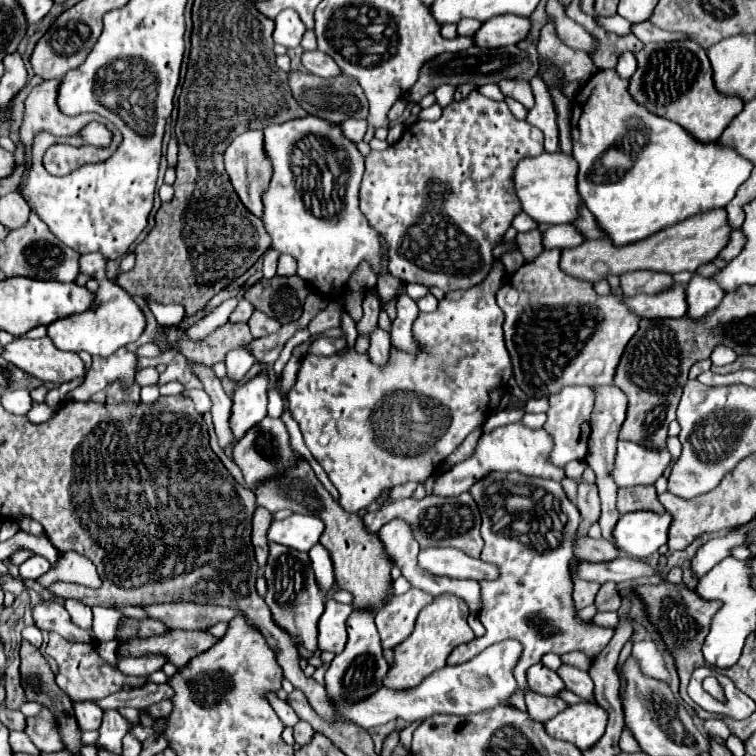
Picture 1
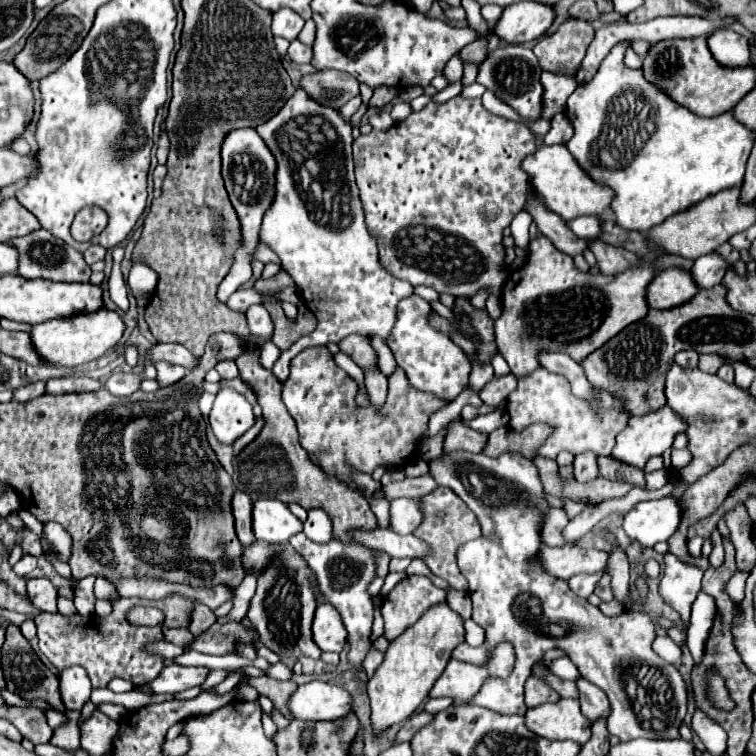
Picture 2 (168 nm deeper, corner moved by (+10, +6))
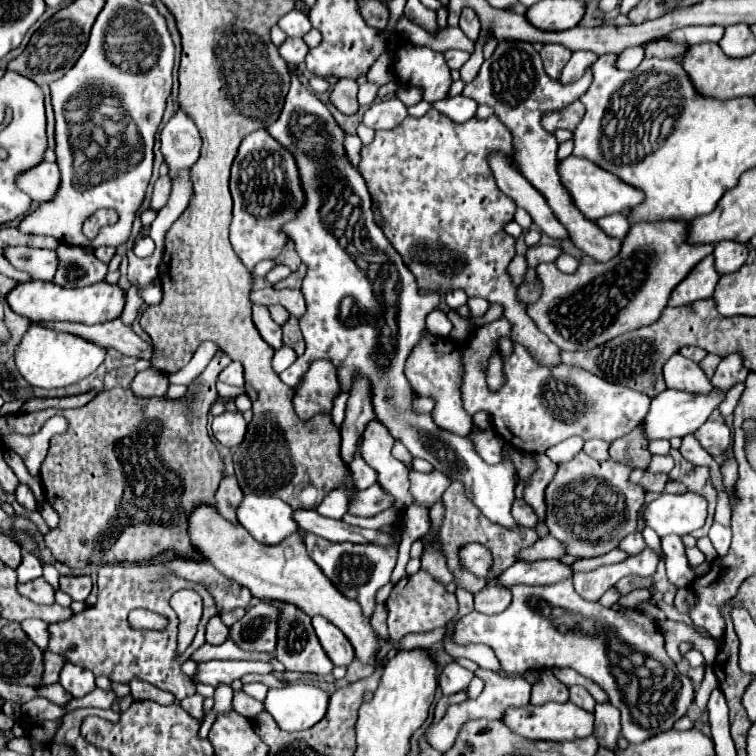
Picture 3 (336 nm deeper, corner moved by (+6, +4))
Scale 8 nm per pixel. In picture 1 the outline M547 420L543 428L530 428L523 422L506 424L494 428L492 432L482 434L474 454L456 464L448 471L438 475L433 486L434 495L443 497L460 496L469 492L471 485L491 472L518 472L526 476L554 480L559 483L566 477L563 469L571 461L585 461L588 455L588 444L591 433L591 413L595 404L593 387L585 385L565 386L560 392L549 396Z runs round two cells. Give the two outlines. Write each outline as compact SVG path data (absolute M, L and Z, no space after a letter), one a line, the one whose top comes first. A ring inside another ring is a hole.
M585 385L565 386L560 392L549 396L547 406L546 432L551 434L553 449L549 452L549 463L564 467L571 461L585 461L591 433L591 413L595 404L593 387Z
M518 421L513 424L506 424L500 428L494 428L492 432L482 434L478 440L478 446L474 454L456 464L448 471L438 475L436 483L433 486L434 495L443 497L460 496L464 492L469 492L471 485L491 472L518 472L526 476L543 478L543 480L554 480L559 483L566 477L563 467L551 465L549 463L549 452L553 449L553 439L551 434L543 428L530 428L523 422Z

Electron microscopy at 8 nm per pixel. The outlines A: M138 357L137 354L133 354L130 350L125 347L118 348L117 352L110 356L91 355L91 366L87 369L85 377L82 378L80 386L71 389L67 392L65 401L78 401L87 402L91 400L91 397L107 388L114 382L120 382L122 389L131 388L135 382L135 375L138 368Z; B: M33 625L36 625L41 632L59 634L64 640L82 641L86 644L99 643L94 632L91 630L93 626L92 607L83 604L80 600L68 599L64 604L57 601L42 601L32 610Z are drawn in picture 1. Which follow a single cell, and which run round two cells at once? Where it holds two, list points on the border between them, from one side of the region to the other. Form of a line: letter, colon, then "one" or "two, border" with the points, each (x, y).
A: one
B: two, border (63, 605), (73, 623), (82, 628), (90, 629)

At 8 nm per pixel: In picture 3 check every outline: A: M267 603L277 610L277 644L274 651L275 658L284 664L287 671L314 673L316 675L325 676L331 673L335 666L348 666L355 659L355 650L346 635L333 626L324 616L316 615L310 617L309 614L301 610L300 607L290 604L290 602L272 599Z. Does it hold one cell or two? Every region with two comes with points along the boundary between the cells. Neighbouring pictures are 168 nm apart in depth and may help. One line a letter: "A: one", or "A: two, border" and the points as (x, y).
A: two, border (312, 617), (311, 623), (320, 646), (335, 664)

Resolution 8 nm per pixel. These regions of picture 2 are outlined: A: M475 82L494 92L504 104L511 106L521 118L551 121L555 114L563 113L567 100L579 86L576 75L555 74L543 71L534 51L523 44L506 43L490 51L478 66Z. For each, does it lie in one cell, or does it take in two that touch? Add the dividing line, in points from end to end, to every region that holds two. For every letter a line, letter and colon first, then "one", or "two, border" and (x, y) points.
A: two, border (542, 70), (539, 79), (540, 85), (543, 88), (541, 96), (543, 118)

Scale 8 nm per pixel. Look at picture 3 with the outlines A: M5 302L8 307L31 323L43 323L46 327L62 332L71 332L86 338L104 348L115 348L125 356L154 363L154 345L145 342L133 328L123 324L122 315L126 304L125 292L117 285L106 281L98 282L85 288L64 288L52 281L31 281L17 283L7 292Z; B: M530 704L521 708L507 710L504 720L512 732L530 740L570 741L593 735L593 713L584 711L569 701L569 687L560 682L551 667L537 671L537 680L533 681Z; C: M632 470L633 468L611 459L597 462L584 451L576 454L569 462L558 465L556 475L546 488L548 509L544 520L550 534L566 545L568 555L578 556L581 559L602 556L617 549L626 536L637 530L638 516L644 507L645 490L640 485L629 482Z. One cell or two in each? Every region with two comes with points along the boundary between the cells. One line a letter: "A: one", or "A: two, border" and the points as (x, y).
A: two, border (119, 317), (93, 324), (70, 321), (42, 322)
B: two, border (568, 701), (548, 701), (539, 705), (530, 703)
C: one

